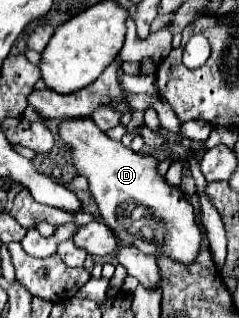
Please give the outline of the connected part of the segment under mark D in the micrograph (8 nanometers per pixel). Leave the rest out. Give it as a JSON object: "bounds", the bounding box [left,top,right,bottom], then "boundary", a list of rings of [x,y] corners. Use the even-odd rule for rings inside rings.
{"bounds":[59,118,201,264],"boundary":[[[91,118],[61,122],[59,136],[71,146],[77,172],[87,178],[105,226],[111,228],[119,240],[145,254],[163,252],[183,264],[195,260],[201,244],[195,212],[183,198],[183,192],[167,186],[165,178],[155,172],[157,158],[135,154],[121,142],[111,140]]]}

